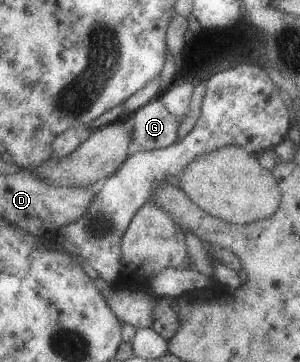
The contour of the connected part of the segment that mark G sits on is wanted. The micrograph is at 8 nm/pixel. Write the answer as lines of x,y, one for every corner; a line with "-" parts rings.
160,98
154,99
128,120
134,129
132,140
139,143
142,151
173,146
182,122
171,114

